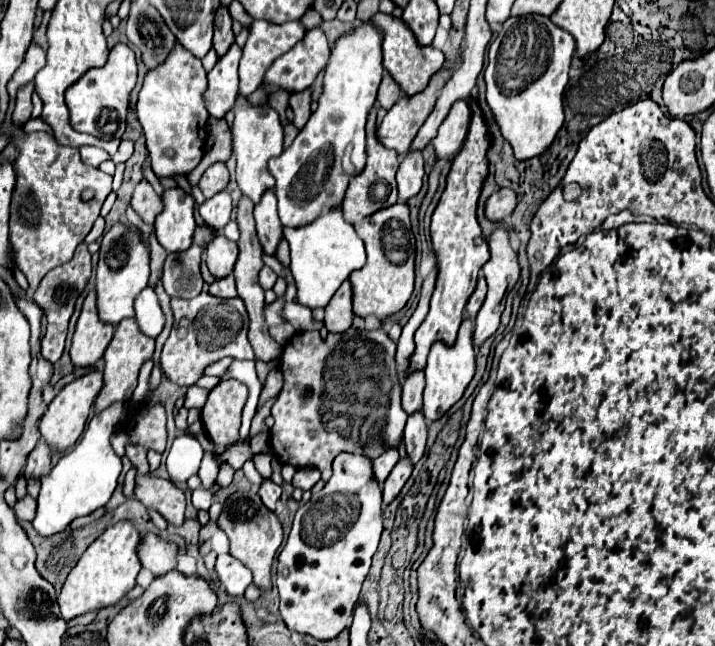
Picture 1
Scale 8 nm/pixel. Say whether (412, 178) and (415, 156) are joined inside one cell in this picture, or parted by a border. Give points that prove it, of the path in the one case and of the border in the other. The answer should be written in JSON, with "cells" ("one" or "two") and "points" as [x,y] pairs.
{"cells":"one","points":[[409,171]]}

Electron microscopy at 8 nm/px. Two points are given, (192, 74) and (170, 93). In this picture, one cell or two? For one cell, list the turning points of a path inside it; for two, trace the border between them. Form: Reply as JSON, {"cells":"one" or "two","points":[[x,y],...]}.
{"cells":"one","points":[[180,82]]}

